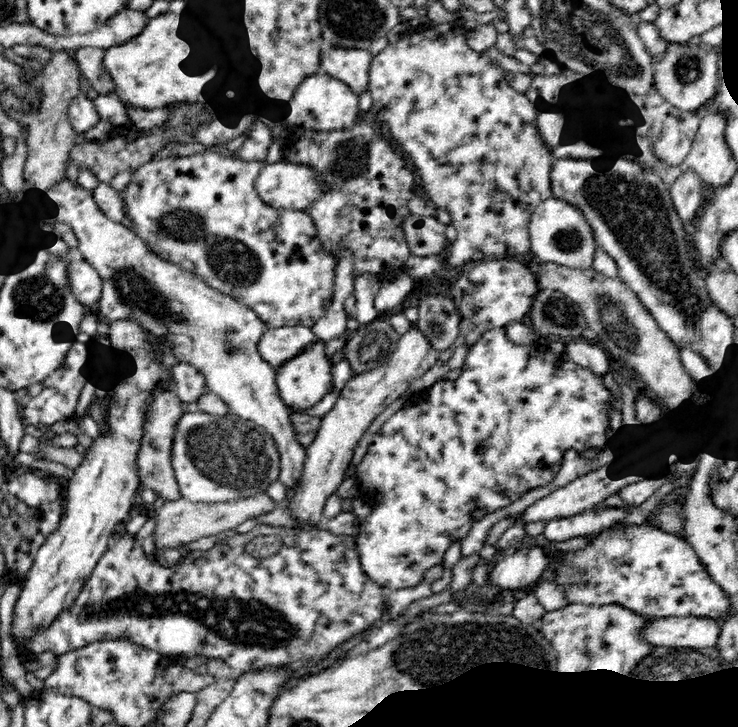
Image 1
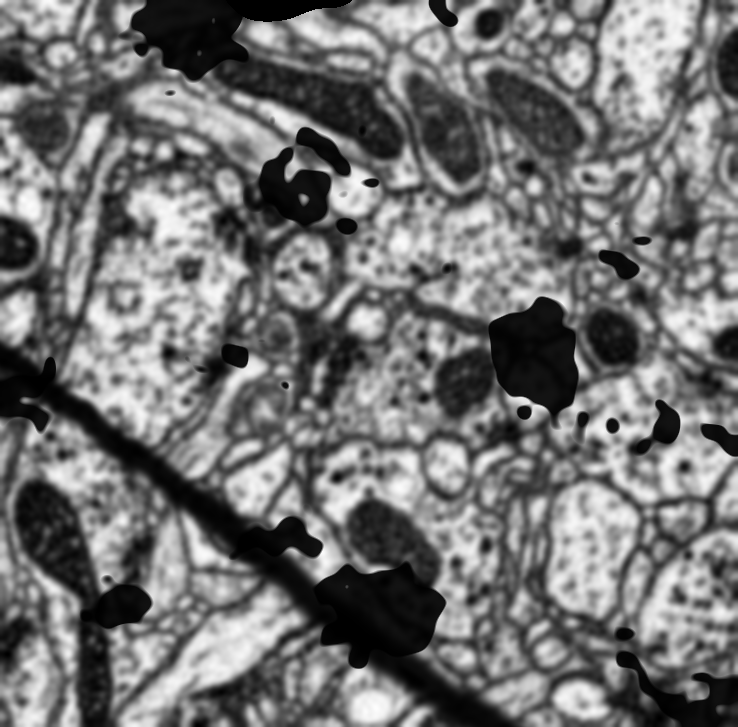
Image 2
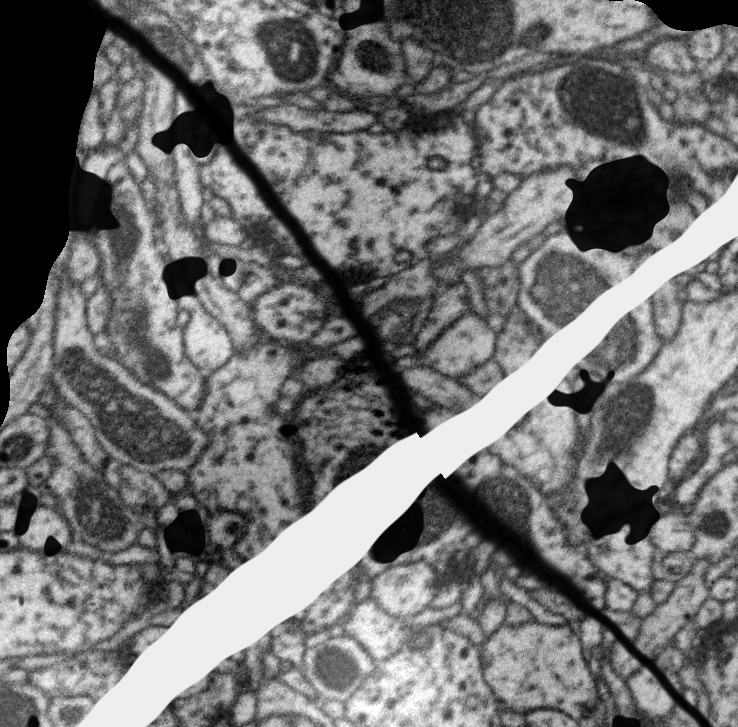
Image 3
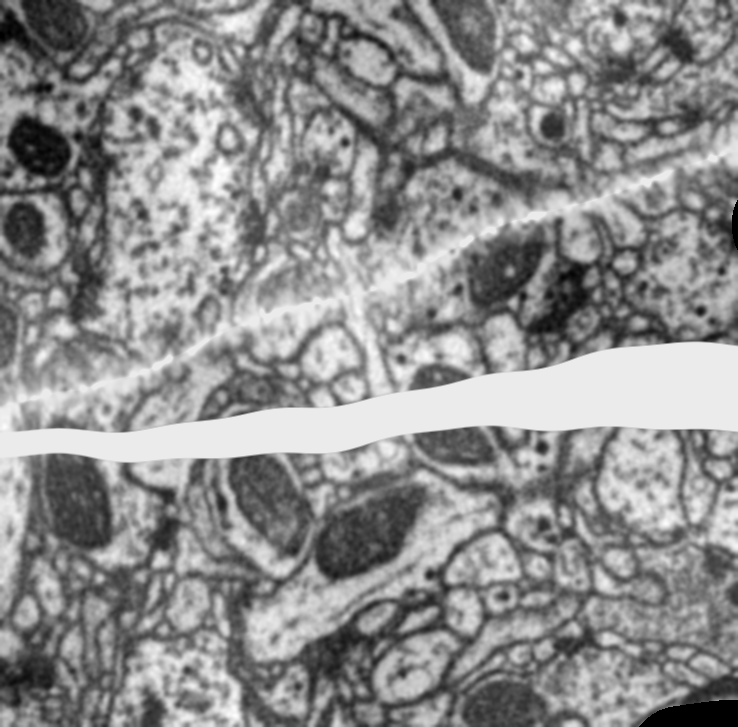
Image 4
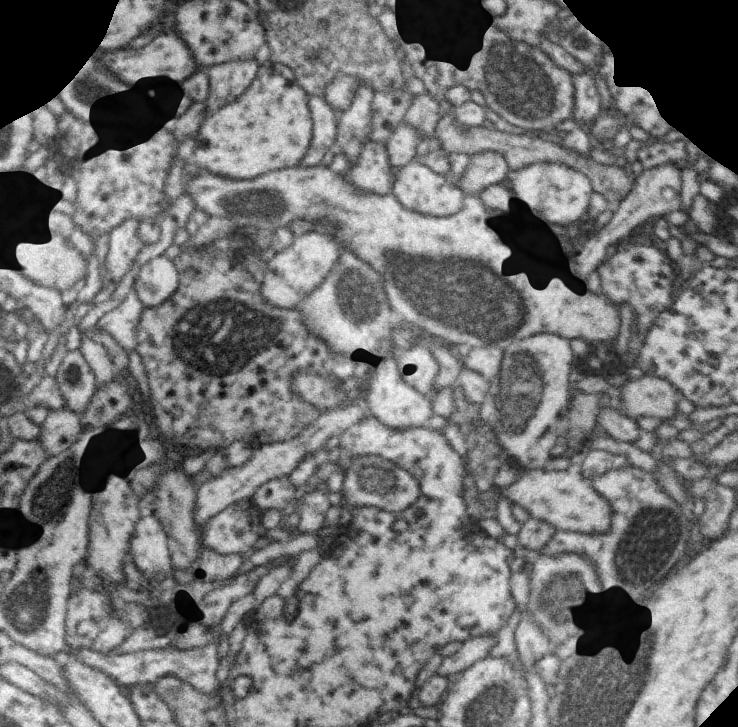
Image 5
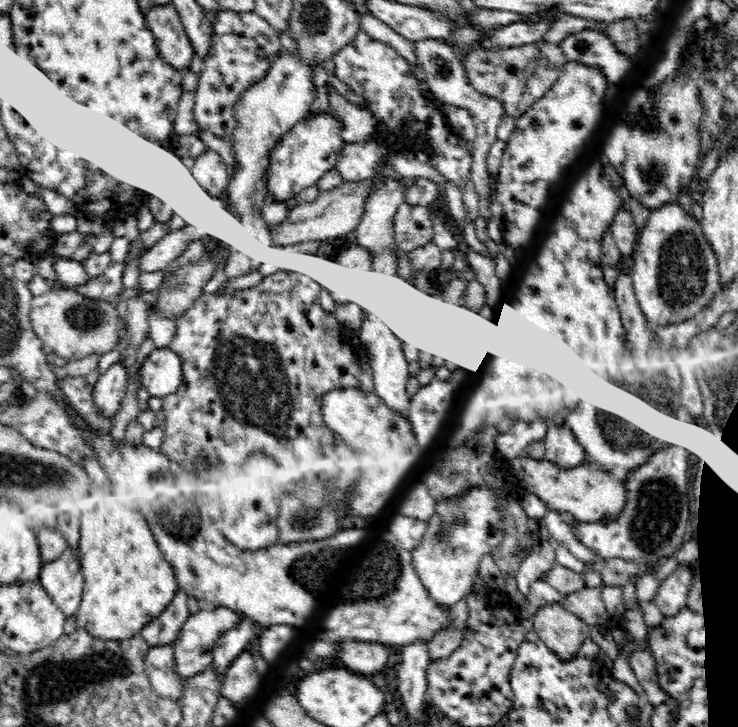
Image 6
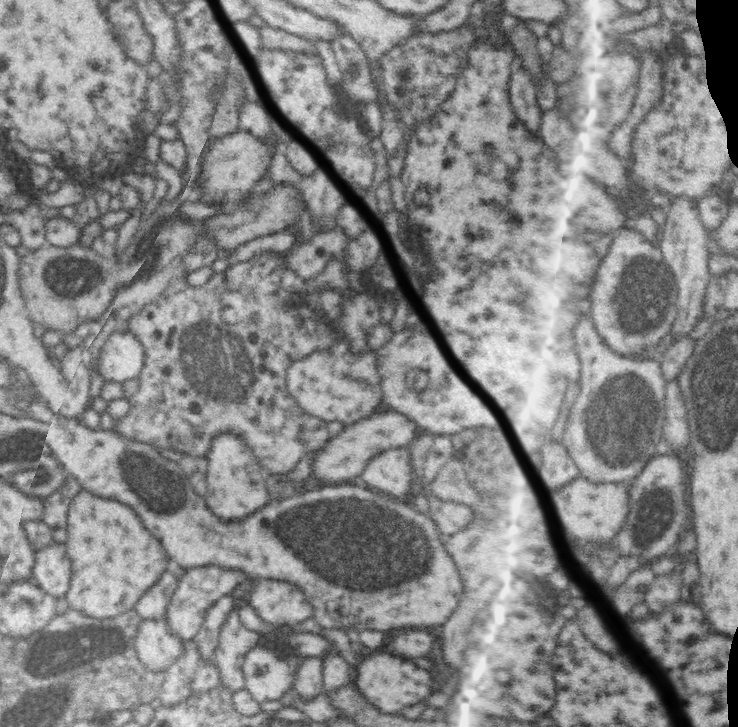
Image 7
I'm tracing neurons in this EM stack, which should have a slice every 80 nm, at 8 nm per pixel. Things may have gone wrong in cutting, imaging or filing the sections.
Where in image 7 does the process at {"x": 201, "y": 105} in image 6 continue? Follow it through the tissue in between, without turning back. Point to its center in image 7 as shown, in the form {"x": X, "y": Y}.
{"x": 209, "y": 42}

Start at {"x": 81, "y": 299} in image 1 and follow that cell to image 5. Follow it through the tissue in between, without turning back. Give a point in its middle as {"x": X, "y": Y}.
{"x": 484, "y": 168}

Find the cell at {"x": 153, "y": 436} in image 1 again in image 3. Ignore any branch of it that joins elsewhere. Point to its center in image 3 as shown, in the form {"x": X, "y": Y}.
{"x": 668, "y": 314}

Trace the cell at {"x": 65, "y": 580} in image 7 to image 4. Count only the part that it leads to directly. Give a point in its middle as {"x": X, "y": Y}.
{"x": 699, "y": 491}

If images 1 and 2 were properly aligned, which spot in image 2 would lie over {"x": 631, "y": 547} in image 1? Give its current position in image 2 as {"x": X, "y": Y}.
{"x": 27, "y": 184}

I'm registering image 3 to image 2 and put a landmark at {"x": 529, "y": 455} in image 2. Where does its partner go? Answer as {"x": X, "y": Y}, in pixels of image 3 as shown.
{"x": 469, "y": 589}

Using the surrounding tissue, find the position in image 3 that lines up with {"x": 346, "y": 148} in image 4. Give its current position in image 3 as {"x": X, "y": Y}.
{"x": 292, "y": 330}

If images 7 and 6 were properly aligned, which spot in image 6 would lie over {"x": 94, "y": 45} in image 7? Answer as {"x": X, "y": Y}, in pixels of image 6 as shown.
{"x": 140, "y": 50}

